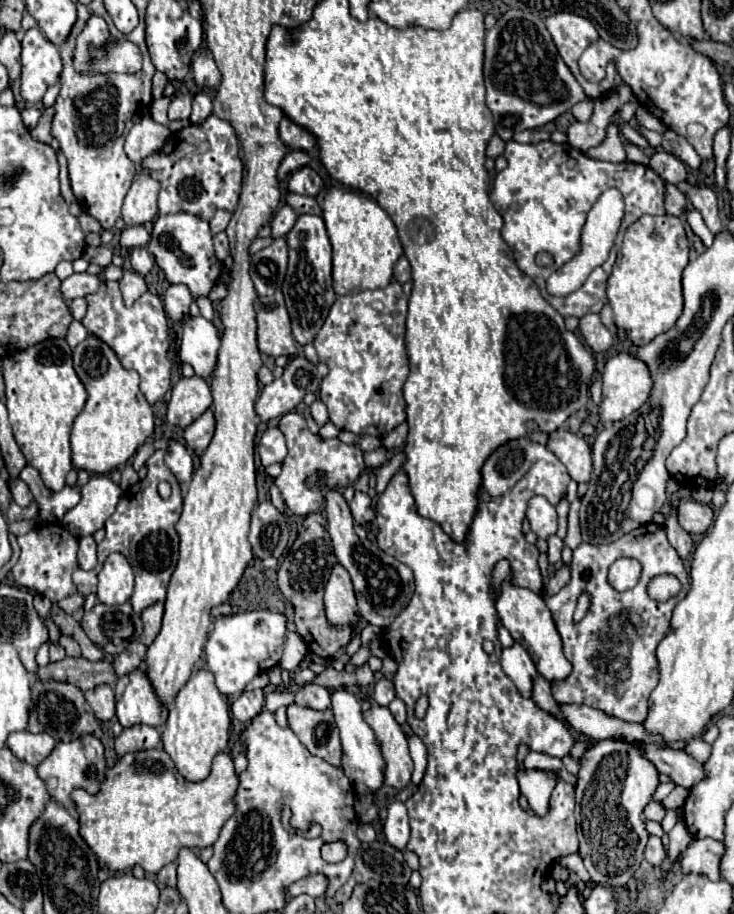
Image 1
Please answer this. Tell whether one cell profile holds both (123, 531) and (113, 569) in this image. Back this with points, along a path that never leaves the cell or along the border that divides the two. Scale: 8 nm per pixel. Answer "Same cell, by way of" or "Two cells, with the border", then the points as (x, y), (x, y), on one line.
Two cells, with the border (97, 593), (98, 572), (102, 570), (105, 559), (112, 552), (121, 552), (126, 556), (134, 571), (135, 588), (131, 601)

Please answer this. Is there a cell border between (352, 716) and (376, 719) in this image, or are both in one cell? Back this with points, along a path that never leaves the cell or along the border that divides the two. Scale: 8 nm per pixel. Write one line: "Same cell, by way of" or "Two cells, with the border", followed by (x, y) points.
Two cells, with the border (363, 712), (364, 720), (374, 731), (376, 742), (384, 759), (383, 785)

